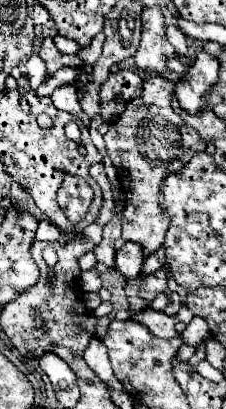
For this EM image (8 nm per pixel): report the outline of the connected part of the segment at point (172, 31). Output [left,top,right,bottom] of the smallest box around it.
[167,26,187,56]

